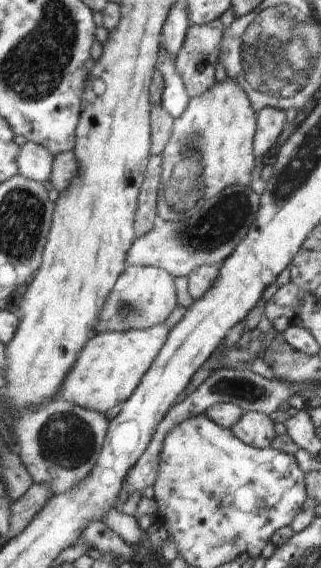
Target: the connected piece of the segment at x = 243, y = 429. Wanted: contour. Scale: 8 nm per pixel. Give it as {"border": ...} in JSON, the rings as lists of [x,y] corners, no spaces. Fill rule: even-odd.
{"border":[[[246,411],[230,429],[244,444],[257,449],[267,449],[275,437],[274,422],[256,411]]]}

